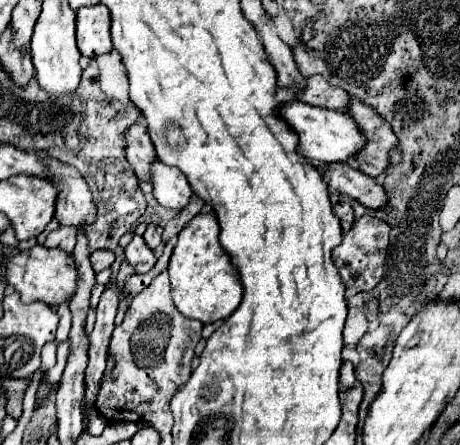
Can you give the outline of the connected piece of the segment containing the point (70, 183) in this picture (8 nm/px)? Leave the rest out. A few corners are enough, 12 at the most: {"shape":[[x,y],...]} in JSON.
{"shape":[[35,150],[47,180],[59,188],[59,224],[85,226],[95,218],[87,182],[75,168]]}

